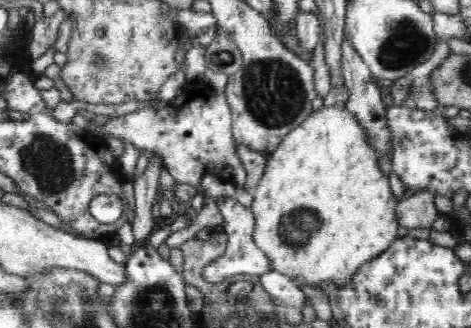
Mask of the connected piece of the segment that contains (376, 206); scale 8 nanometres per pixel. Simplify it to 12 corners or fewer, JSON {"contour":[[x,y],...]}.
{"contour":[[346,107],[312,111],[251,191],[254,243],[337,288],[400,223]]}

